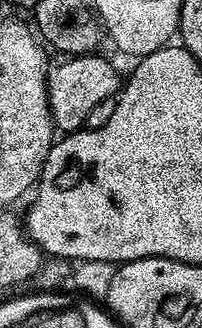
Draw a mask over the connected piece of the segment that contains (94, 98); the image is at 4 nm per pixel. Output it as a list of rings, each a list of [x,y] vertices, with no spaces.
[[[100,53],[68,57],[60,62],[64,63],[58,64],[57,67],[55,64],[48,76],[48,108],[52,110],[52,122],[55,130],[60,133],[71,133],[81,130],[87,124],[90,113],[94,110],[94,105],[113,98],[121,90],[122,75],[120,79],[115,65],[110,60],[103,59]]]

